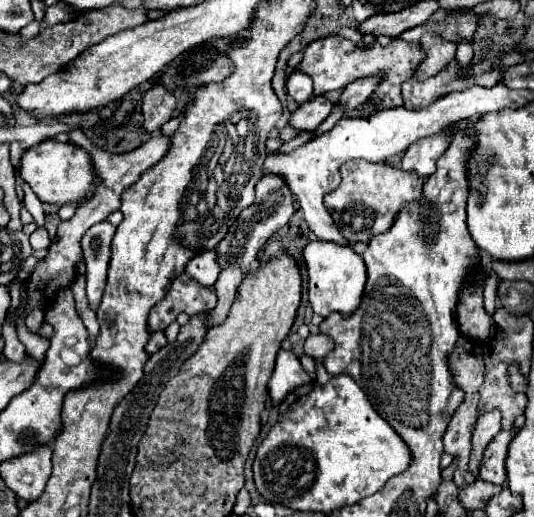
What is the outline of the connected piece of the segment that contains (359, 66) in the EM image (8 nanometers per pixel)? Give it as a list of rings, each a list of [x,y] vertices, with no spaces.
[[[329,35],[329,37],[317,39],[305,47],[303,61],[295,67],[295,71],[305,71],[313,79],[315,93],[327,93],[327,91],[343,89],[359,77],[367,77],[367,75],[373,75],[377,71],[383,71],[385,79],[381,81],[379,93],[389,93],[395,87],[399,87],[407,77],[411,77],[413,67],[417,67],[417,63],[421,63],[419,43],[407,43],[401,39],[393,39],[385,47],[381,47],[379,43],[355,45],[341,35]]]

